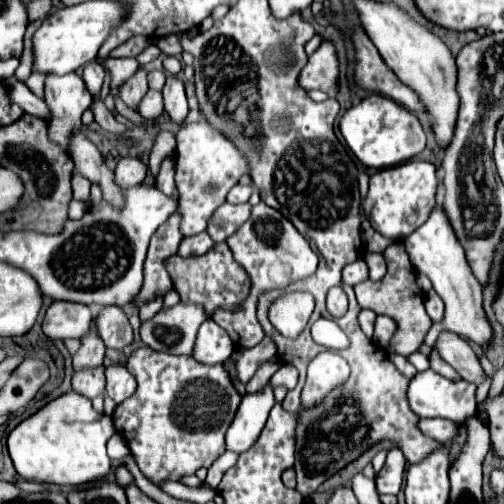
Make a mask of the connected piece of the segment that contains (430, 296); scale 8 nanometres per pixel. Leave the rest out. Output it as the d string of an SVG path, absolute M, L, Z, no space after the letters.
M429 290L427 296L425 296L425 308L431 316L433 322L439 322L443 318L443 302L439 298L439 294L435 290Z

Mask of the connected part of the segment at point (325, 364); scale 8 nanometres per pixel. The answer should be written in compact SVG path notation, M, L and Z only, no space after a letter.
M331 350L321 352L307 370L307 382L301 392L303 408L313 408L325 400L329 392L345 384L349 378L349 364Z

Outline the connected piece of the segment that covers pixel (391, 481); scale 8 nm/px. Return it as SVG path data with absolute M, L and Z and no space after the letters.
M393 448L387 454L387 462L383 464L381 472L377 474L377 492L379 494L399 494L401 484L403 484L403 472L405 472L407 458L401 454L401 448Z

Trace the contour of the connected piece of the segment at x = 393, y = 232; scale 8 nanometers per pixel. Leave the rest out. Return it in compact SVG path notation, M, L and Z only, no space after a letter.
M411 160L393 168L379 170L369 180L369 194L365 198L365 216L369 216L371 226L391 240L401 240L419 228L431 214L435 206L437 192L437 174L431 162Z

